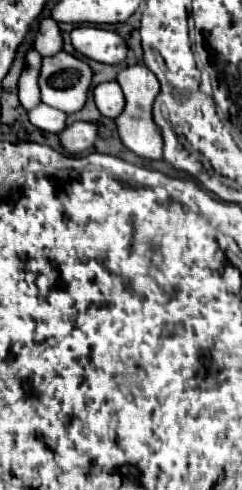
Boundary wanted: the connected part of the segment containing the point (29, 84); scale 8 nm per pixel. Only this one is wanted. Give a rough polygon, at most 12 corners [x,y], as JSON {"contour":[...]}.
{"contour":[[26,51],[18,81],[18,97],[26,111],[40,103],[40,61]]}

